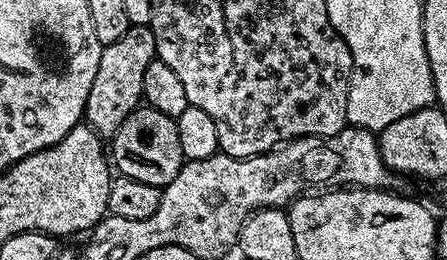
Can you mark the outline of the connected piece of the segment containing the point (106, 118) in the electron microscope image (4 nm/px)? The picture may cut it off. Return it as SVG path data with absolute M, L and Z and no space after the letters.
M132 27L117 38L117 42L106 45L101 54L101 60L97 62L97 74L93 77L93 84L89 86L89 96L87 98L87 111L85 113L85 123L88 128L93 129L101 138L114 137L116 130L129 118L129 114L140 107L143 100L143 83L145 82L145 66L149 66L151 60L156 59L155 36L150 27Z

